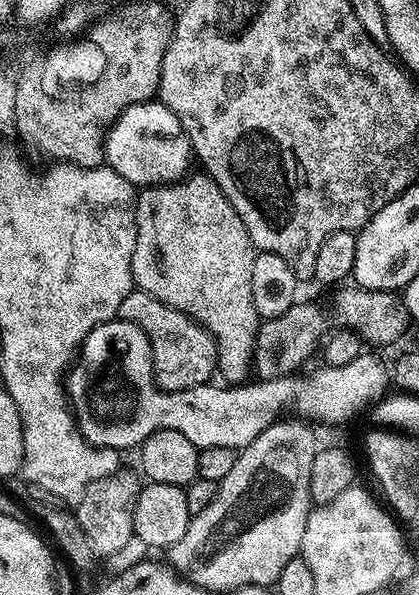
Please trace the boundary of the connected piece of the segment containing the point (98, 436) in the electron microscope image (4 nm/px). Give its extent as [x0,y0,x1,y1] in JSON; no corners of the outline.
[63,320,293,452]

